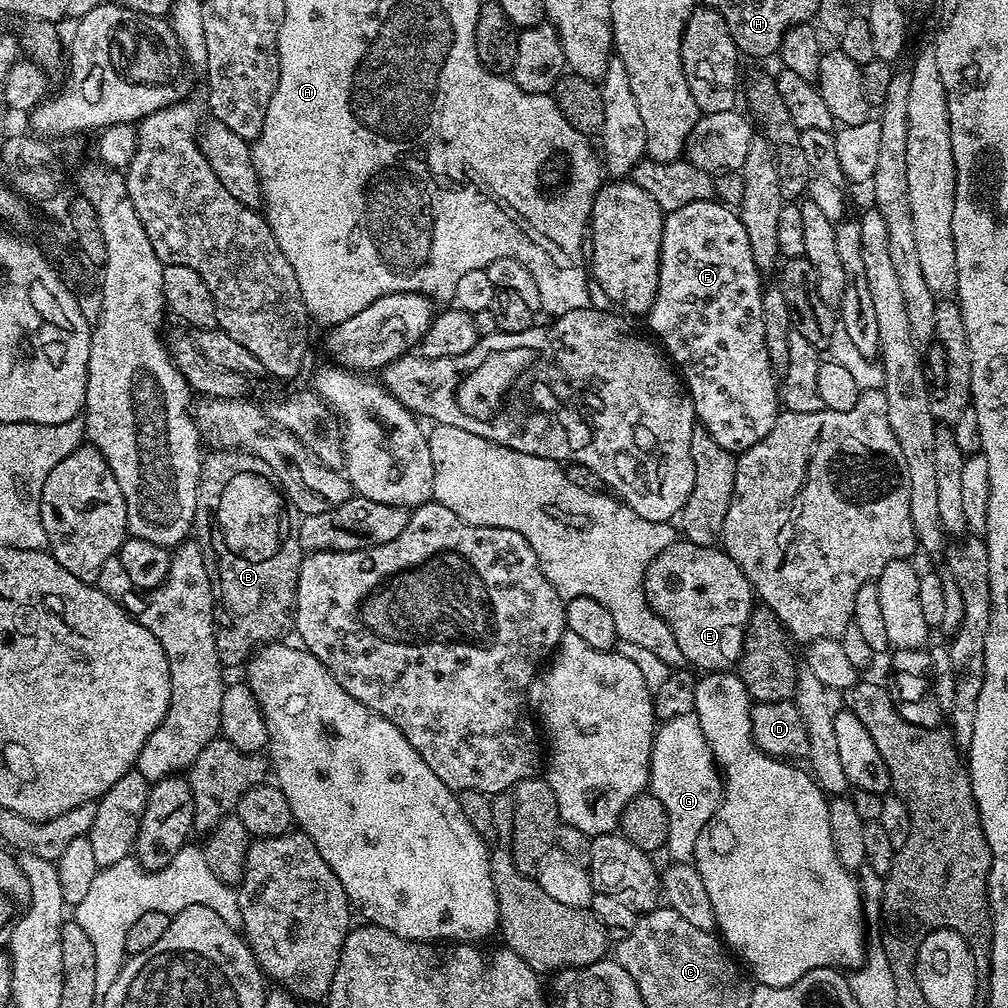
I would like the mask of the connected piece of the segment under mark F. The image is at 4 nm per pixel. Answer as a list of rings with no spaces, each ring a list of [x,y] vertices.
[[[713,198],[690,202],[690,206],[682,206],[682,210],[665,215],[658,290],[646,314],[647,331],[659,341],[678,369],[692,398],[697,421],[718,446],[733,454],[750,450],[754,442],[762,442],[782,411],[778,376],[772,371],[770,354],[766,352],[766,330],[762,330],[764,288],[760,280],[762,273],[756,269],[754,254],[750,254],[746,226],[742,226],[739,215],[729,205]]]

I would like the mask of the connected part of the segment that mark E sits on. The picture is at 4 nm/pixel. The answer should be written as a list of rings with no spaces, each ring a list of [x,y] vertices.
[[[683,538],[666,546],[646,570],[646,602],[668,621],[685,661],[704,672],[727,672],[740,663],[754,589],[723,547],[698,546]]]

